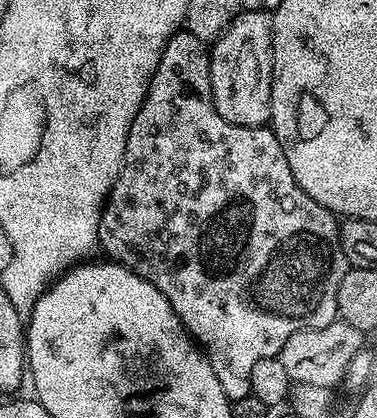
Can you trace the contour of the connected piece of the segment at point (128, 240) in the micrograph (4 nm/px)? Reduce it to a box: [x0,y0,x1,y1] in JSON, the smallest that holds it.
[98,29,349,401]

